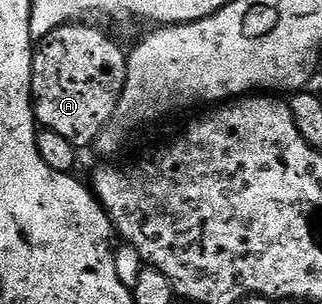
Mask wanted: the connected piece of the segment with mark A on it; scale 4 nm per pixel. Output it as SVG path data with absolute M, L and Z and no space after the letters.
M70 22L61 25L60 28L55 28L51 34L47 34L41 39L33 54L33 115L41 128L46 128L55 134L60 134L63 138L67 138L67 142L71 142L73 147L78 150L84 150L88 144L90 147L96 141L98 134L111 123L119 98L125 89L127 66L129 65L126 49L121 49L107 33L100 32L97 28L88 28L87 25L81 23L85 22Z

